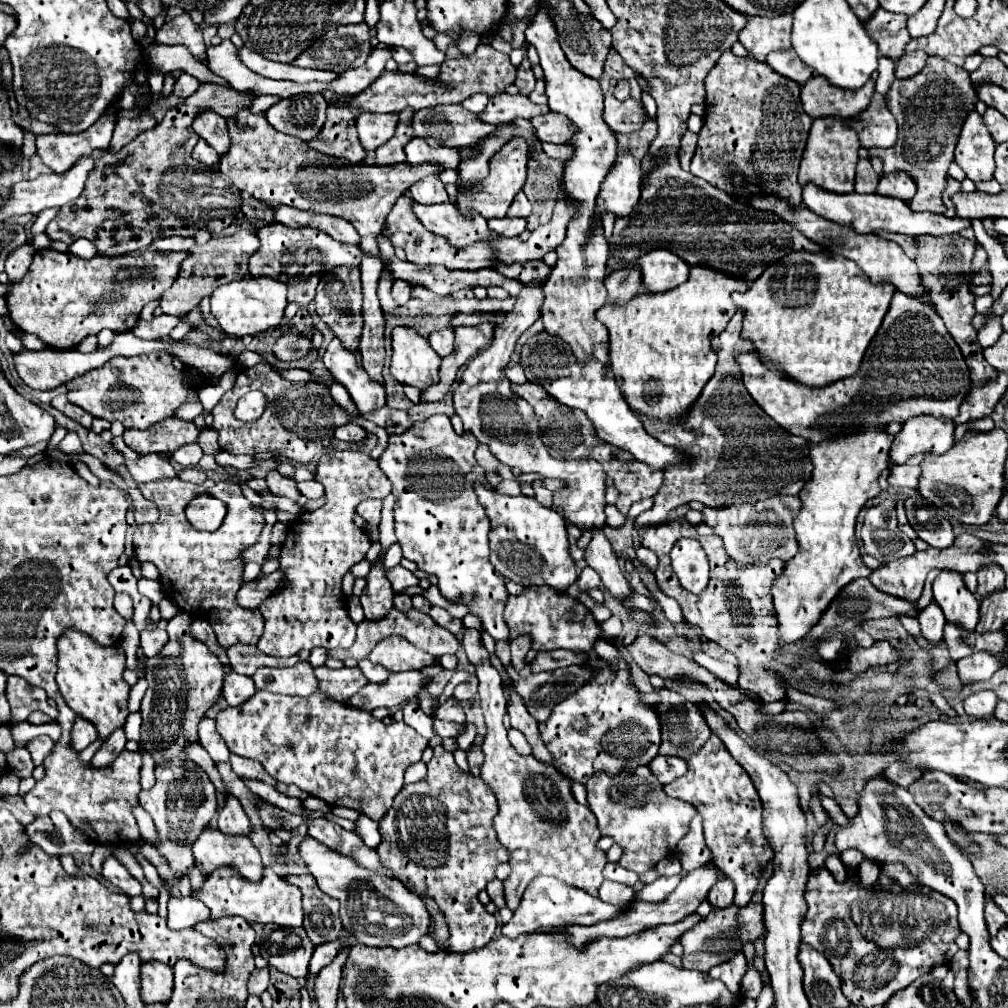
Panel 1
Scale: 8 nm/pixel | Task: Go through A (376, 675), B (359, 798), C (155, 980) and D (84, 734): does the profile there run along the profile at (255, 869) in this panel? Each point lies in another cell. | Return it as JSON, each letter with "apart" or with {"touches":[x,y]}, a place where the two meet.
{"A":"apart","B":"apart","C":"apart","D":"apart"}

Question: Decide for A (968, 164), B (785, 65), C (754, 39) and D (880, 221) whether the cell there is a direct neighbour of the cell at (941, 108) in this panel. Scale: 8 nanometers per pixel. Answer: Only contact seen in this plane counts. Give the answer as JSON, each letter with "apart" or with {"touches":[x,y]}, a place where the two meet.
{"A":{"touches":[960,133]},"B":"apart","C":"apart","D":{"touches":[925,211]}}

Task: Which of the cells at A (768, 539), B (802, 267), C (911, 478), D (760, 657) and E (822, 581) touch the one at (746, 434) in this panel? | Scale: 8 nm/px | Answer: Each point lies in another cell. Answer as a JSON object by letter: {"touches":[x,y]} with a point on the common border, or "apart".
{"A":{"touches":[752,502]},"B":{"touches":[741,329]},"C":"apart","D":{"touches":[648,527]},"E":{"touches":[812,468]}}

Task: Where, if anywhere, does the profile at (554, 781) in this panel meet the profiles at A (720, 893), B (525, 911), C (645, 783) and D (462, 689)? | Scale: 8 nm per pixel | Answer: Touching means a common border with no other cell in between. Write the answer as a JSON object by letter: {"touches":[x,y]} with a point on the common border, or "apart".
{"A":"apart","B":{"touches":[556,878]},"C":{"touches":[596,820]},"D":{"touches":[478,682]}}

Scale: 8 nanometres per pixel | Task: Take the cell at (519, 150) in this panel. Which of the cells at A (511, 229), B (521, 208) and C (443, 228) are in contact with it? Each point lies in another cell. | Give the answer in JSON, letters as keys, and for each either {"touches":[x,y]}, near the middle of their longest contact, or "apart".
{"A":{"touches":[497,217]},"B":{"touches":[512,202]},"C":{"touches":[470,215]}}

